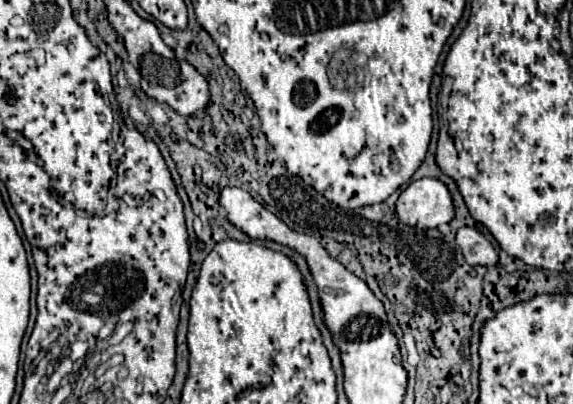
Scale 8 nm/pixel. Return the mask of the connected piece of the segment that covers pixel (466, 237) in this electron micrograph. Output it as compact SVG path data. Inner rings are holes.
M459 228L457 230L457 246L461 248L467 264L471 266L497 266L499 256L493 244L475 228Z

